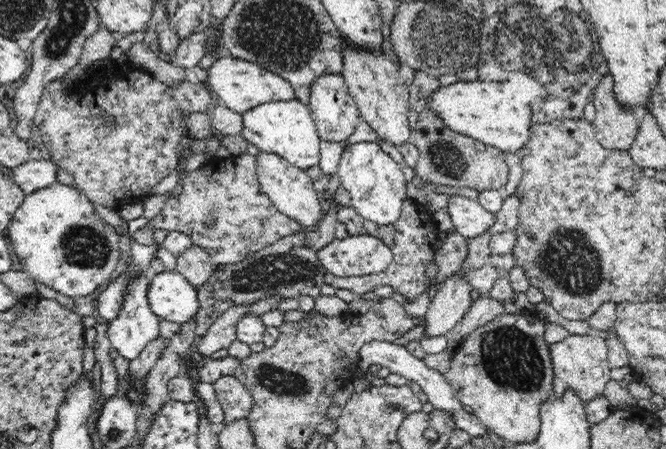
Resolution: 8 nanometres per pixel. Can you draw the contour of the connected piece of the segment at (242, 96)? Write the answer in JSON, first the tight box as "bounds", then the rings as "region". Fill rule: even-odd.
{"bounds":[207,53,295,114],"region":[[[227,53],[220,54],[207,69],[207,82],[211,90],[216,92],[220,102],[240,114],[263,102],[295,98],[292,85],[281,76],[262,68],[257,63],[239,59]]]}

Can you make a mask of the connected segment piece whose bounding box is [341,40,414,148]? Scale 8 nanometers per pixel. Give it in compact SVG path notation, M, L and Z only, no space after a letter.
M343 40L342 55L344 68L341 74L357 104L359 115L374 129L379 140L390 142L397 148L409 144L414 132L409 118L409 86L402 82L398 64L386 60L379 50L357 50Z

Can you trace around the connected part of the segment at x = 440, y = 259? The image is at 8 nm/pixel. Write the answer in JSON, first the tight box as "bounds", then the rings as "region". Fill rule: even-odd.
{"bounds":[432,229,468,282],"region":[[[456,229],[448,232],[449,237],[435,252],[434,259],[439,265],[438,277],[432,282],[444,282],[450,276],[460,273],[468,258],[468,239]]]}

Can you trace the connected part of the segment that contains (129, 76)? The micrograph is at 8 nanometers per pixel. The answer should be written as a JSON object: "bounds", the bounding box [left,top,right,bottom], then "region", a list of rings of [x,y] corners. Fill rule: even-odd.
{"bounds":[33,58,213,209],"region":[[[108,58],[111,65],[106,69],[100,69],[99,71],[94,71],[91,75],[86,75],[86,71],[89,70],[90,66],[84,70],[82,76],[78,76],[75,80],[66,81],[64,77],[58,77],[54,79],[51,83],[46,85],[44,92],[41,96],[41,103],[38,106],[38,112],[36,112],[33,122],[35,126],[38,127],[38,132],[40,132],[40,138],[46,151],[50,153],[51,161],[59,169],[66,169],[66,172],[70,173],[74,178],[74,184],[76,189],[80,190],[92,203],[93,205],[104,206],[104,208],[118,209],[124,205],[133,205],[136,202],[143,201],[145,198],[149,198],[154,194],[154,187],[156,187],[160,181],[165,180],[168,174],[172,174],[178,168],[181,155],[179,154],[180,143],[182,138],[189,136],[189,129],[187,128],[188,120],[193,116],[193,114],[210,114],[213,110],[212,97],[207,91],[205,86],[194,84],[188,79],[183,77],[173,85],[164,83],[161,80],[156,79],[154,75],[151,75],[148,71],[144,71],[142,68],[136,68],[132,63],[124,61],[119,65],[112,64],[110,58]],[[106,118],[110,118],[112,122],[112,128],[108,127],[106,123]]]}

